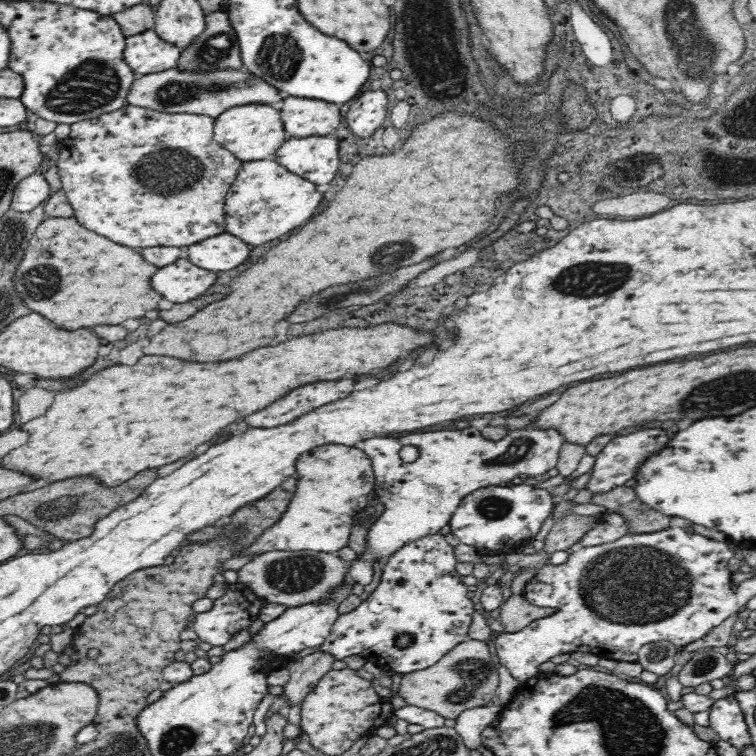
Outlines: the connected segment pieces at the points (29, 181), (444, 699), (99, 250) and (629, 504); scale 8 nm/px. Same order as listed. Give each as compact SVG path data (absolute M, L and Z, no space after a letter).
M31 174L18 182L13 192L11 208L18 212L30 212L48 200L50 185L43 174Z
M465 640L452 648L436 664L424 670L403 674L395 694L406 705L434 711L445 719L455 720L463 710L484 706L496 696L497 668L498 666L492 663L492 651L486 642Z
M74 217L46 218L36 228L22 260L13 274L14 290L26 308L42 314L54 326L64 330L80 330L88 326L116 326L132 318L142 318L148 310L158 308L162 296L152 292L150 280L158 272L132 248L122 248L94 232L88 232Z
M618 486L610 492L591 494L590 504L620 513L628 523L628 533L654 533L670 528L670 517L638 500L635 488Z

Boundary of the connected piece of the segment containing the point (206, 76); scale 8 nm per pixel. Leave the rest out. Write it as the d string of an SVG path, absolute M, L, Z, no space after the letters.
M246 65L240 68L218 67L199 71L196 67L174 67L134 79L127 104L168 114L195 114L216 119L222 112L244 104L276 104L283 101L282 93L264 77L253 75Z

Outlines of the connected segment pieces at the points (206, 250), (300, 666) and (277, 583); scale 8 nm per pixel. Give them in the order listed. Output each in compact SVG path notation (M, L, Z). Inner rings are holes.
M230 234L202 240L187 247L186 252L186 258L196 266L217 274L238 268L250 256L250 248Z
M322 650L296 658L287 666L290 678L284 686L284 693L293 704L300 703L318 685L322 676L332 670L334 662L336 657Z
M314 550L270 551L258 555L238 571L237 583L242 583L266 602L297 607L327 599L332 587L337 587L347 574L348 562L338 554Z

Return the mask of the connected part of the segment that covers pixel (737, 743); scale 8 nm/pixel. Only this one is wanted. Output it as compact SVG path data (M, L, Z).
M735 694L715 700L709 711L710 728L718 734L720 740L728 742L740 753L753 745L744 711Z

